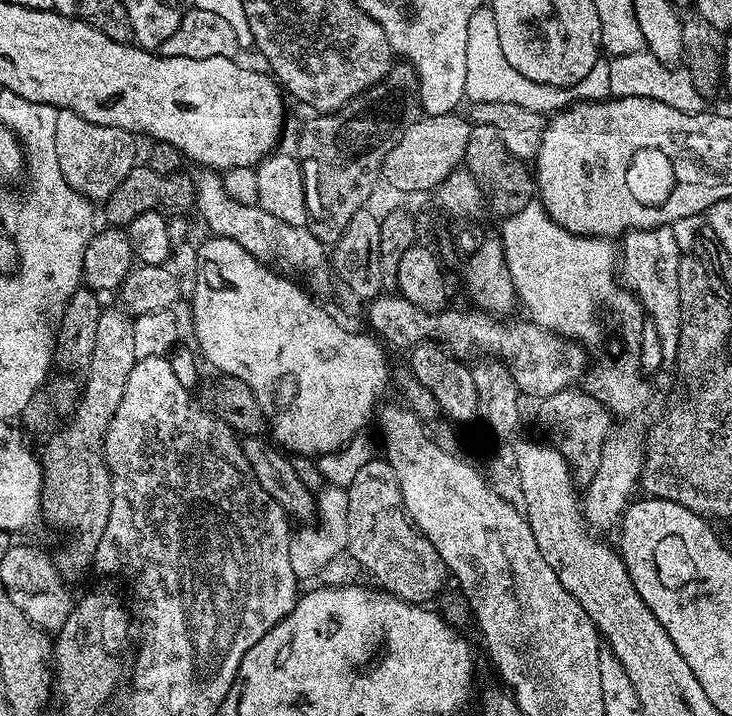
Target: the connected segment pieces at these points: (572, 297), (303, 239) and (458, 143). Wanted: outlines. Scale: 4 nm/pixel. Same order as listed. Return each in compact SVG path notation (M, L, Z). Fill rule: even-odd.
M538 202L528 204L525 209L518 210L518 214L503 217L501 224L504 225L500 228L498 239L504 247L506 266L516 287L519 303L522 308L524 304L528 311L527 319L546 331L580 345L584 341L582 332L586 332L590 326L590 312L594 308L596 296L600 296L602 290L615 288L618 284L618 252L615 247L612 249L613 241L602 236L575 236L562 230L545 214Z
M197 167L191 173L196 191L195 211L200 211L204 224L212 236L230 238L230 242L238 242L242 250L246 250L261 264L269 266L281 264L289 273L301 272L316 288L324 288L330 280L330 256L326 246L310 234L308 227L290 226L290 222L281 222L274 214L266 214L259 204L243 204L234 202L230 194L226 194L224 177L219 171ZM197 171L197 172L195 172ZM292 271L292 272L291 272Z
M456 112L421 115L413 120L382 162L380 175L383 183L388 183L396 192L431 193L435 190L451 172L463 165L466 142L470 142L472 129L472 124L465 117L464 120Z

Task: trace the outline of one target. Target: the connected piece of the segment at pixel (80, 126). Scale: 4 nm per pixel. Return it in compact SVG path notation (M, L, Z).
M62 108L56 113L54 150L58 153L62 178L66 178L66 182L70 182L70 186L87 200L107 202L110 194L122 186L122 178L126 178L126 174L130 174L130 170L138 164L135 142L133 133L114 126L86 122L86 118L74 114L74 110Z

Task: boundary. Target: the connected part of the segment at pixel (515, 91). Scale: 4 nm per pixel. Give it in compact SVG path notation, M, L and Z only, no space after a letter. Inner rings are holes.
M485 6L470 14L470 26L466 26L466 90L465 97L472 104L478 102L510 102L514 106L522 106L526 110L543 113L546 89L538 82L530 82L530 78L522 78L510 62L506 62L506 54L502 54L502 42L498 38L498 22L494 22L491 7Z

